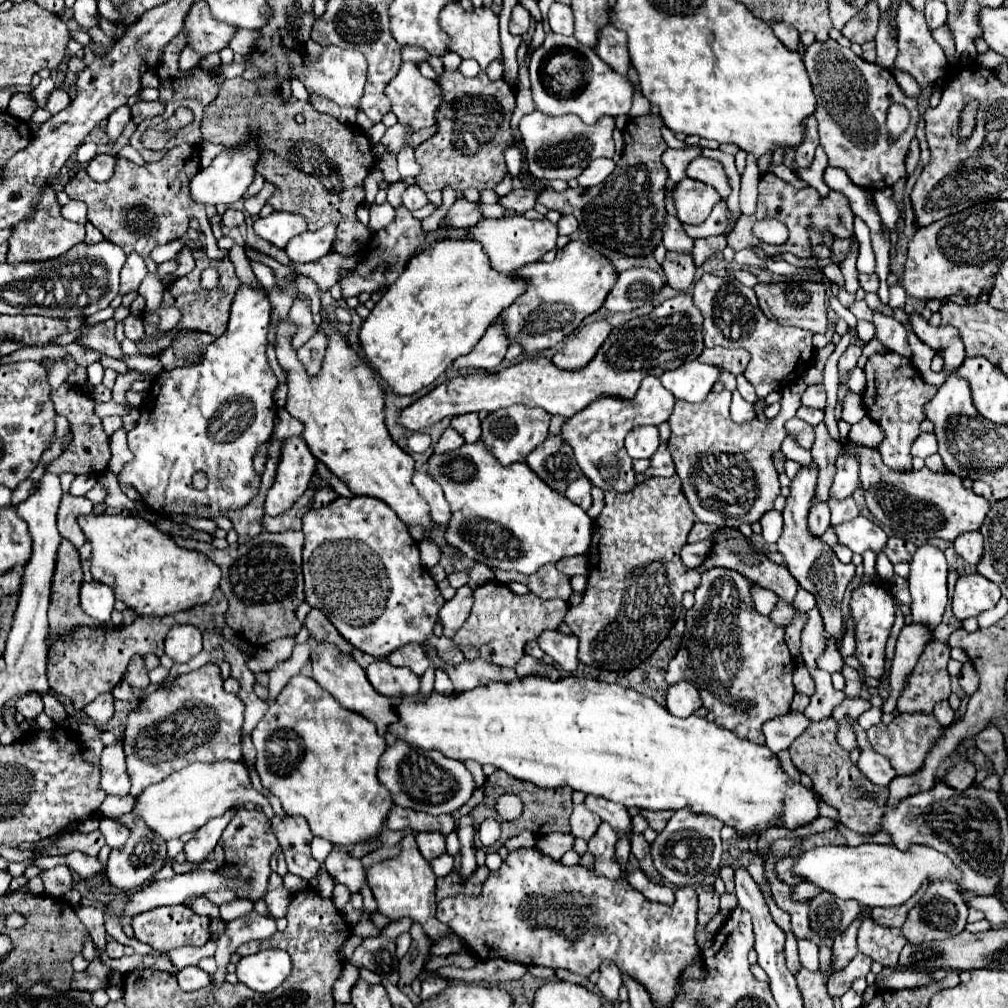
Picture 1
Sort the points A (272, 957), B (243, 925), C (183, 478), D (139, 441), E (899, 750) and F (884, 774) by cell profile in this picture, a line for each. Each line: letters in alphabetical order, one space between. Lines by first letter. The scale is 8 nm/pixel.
A
B
C D
E
F

